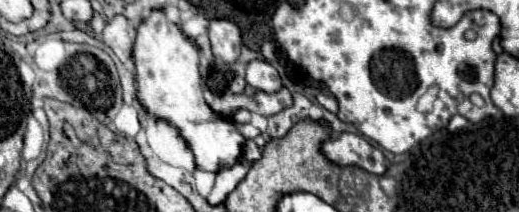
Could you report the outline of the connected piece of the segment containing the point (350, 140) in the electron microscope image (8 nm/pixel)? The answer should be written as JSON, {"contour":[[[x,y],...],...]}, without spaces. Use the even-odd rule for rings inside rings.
{"contour":[[[331,132],[331,136],[321,144],[321,154],[337,166],[357,166],[375,176],[381,176],[387,172],[387,160],[383,152],[371,146],[359,134]]]}

